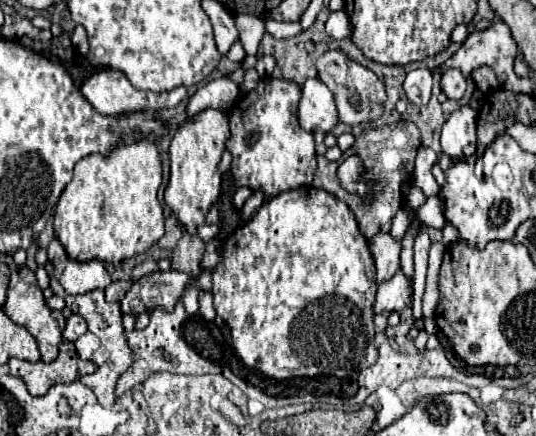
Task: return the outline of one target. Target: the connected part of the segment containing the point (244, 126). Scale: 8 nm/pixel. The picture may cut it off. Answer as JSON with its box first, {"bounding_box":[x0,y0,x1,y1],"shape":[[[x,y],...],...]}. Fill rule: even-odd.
{"bounding_box":[227,79,317,199],"shape":[[[261,79],[255,91],[245,93],[229,111],[229,123],[231,123],[231,137],[227,139],[227,149],[233,153],[231,173],[235,177],[237,187],[249,187],[253,191],[263,191],[265,199],[271,199],[283,191],[299,189],[313,183],[313,175],[317,169],[317,157],[315,157],[315,143],[313,135],[303,131],[299,123],[291,123],[291,117],[297,113],[297,103],[301,97],[301,89],[293,81],[285,79]]]}

